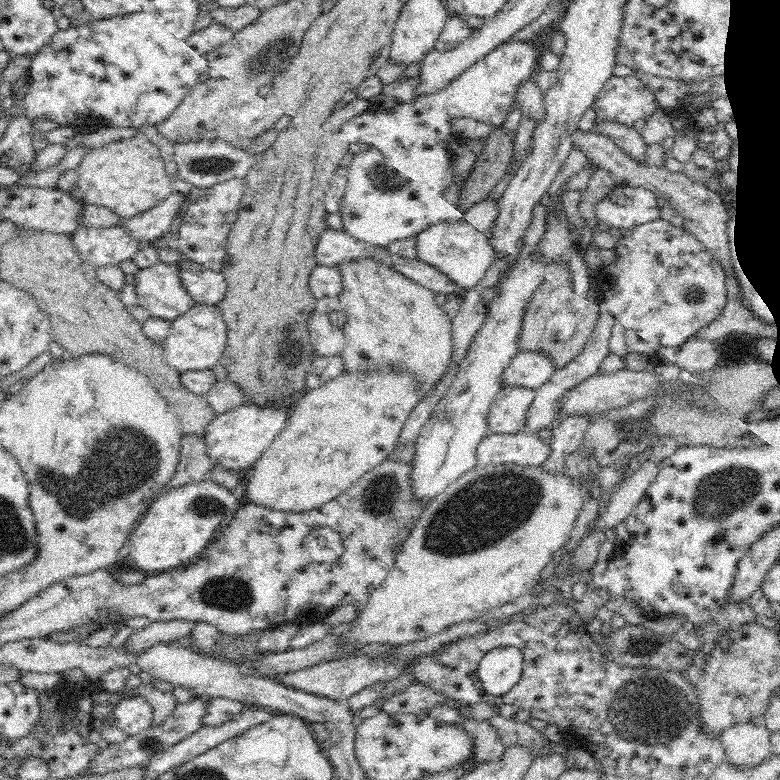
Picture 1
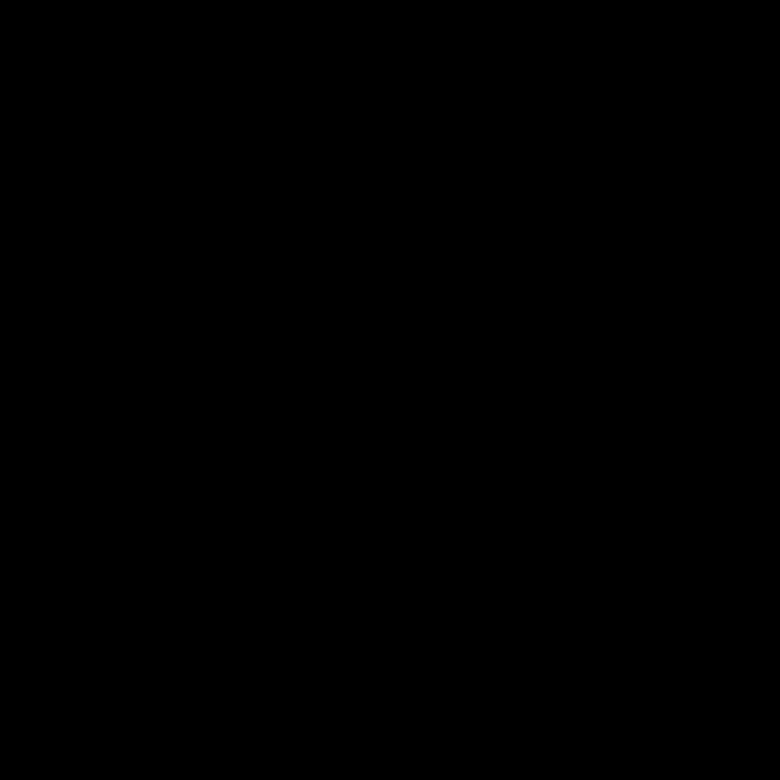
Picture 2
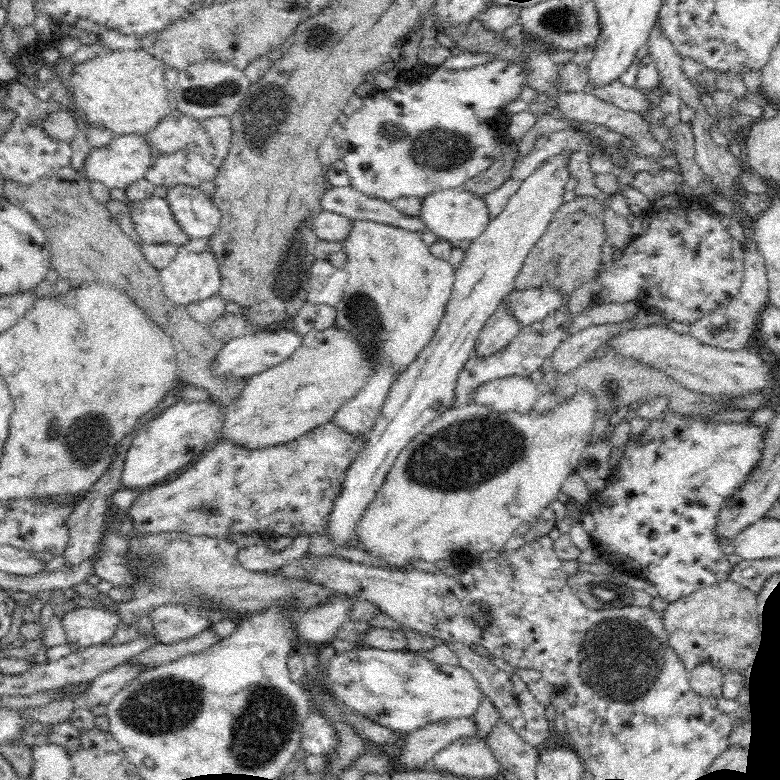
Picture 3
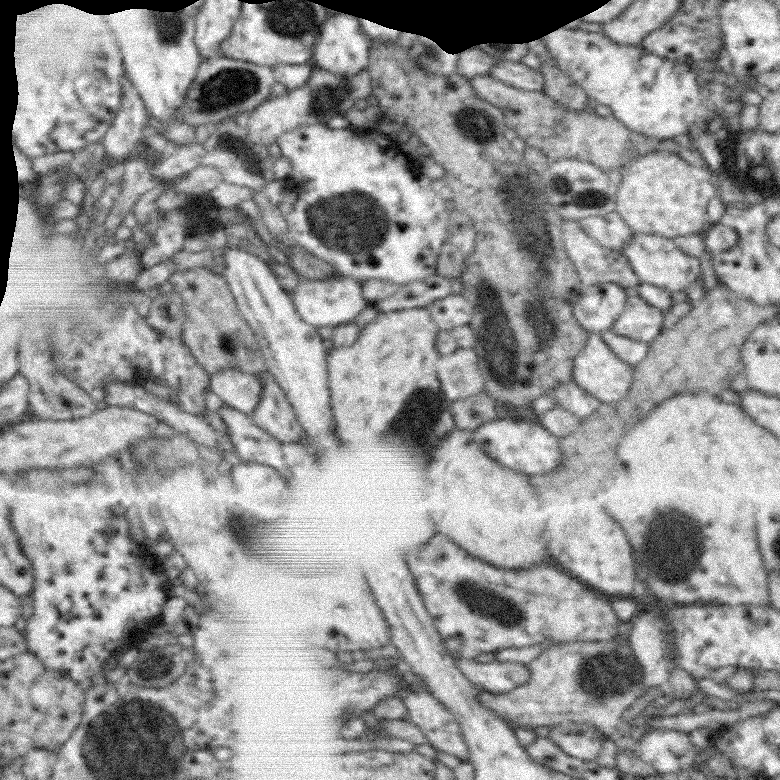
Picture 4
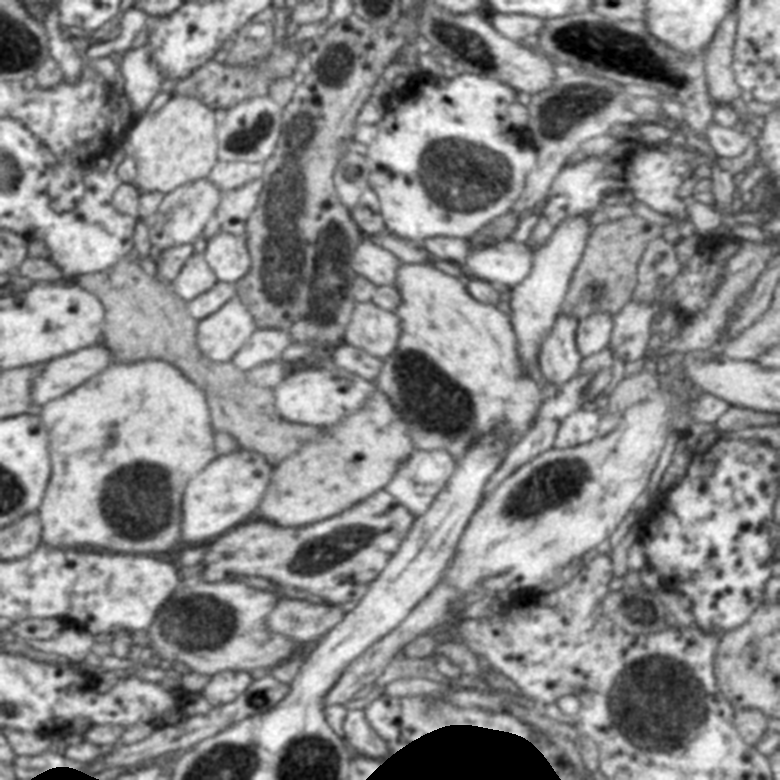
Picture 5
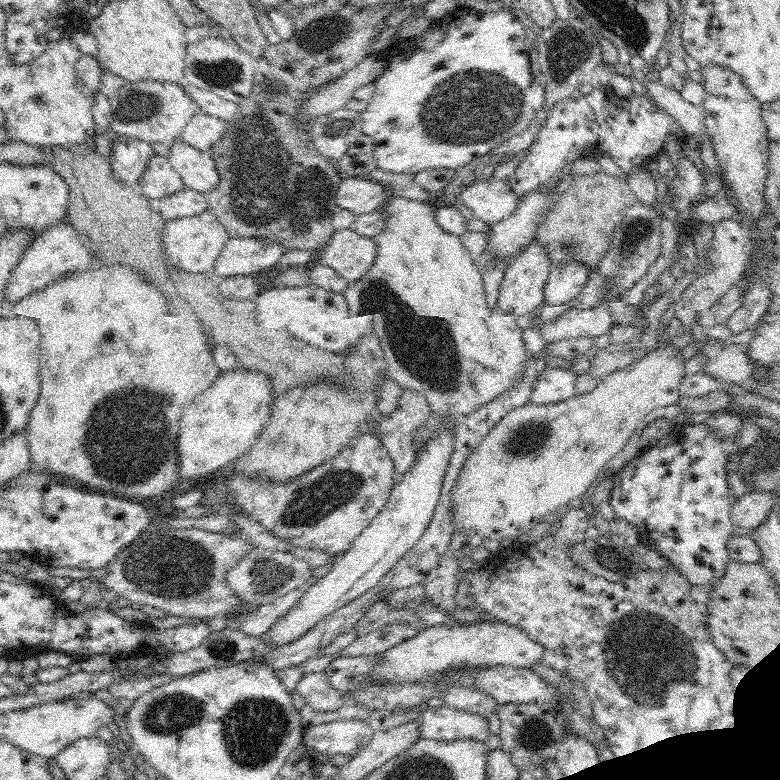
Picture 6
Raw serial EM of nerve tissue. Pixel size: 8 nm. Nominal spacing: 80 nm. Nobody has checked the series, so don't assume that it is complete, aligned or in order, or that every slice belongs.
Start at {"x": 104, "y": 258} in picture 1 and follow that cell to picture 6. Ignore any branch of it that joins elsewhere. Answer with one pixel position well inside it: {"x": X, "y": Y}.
{"x": 155, "y": 113}

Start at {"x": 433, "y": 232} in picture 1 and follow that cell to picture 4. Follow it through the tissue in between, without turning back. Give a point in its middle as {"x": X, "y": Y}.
{"x": 326, "y": 303}

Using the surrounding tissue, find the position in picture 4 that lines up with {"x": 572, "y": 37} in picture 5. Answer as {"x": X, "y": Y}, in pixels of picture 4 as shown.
{"x": 242, "y": 84}

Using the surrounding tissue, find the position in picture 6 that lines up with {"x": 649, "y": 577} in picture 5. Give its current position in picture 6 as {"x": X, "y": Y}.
{"x": 622, "y": 532}

